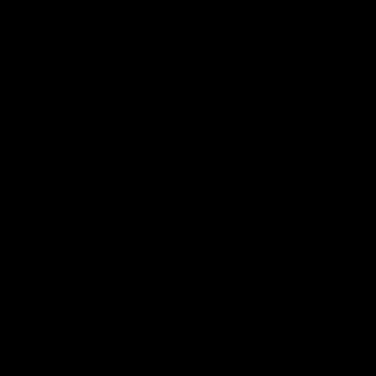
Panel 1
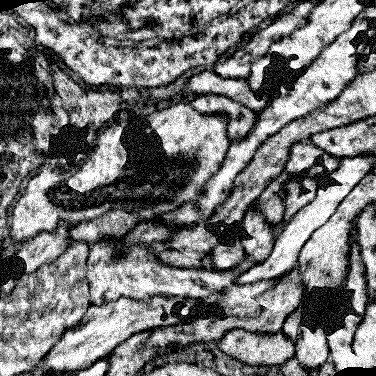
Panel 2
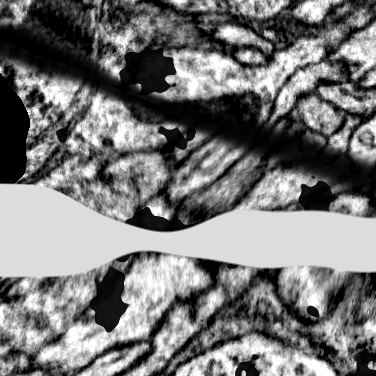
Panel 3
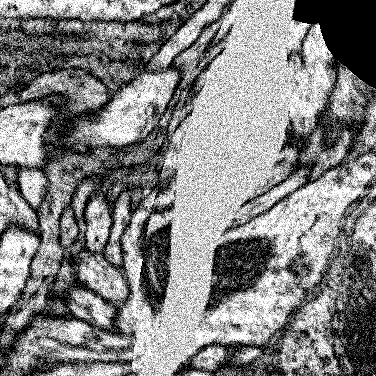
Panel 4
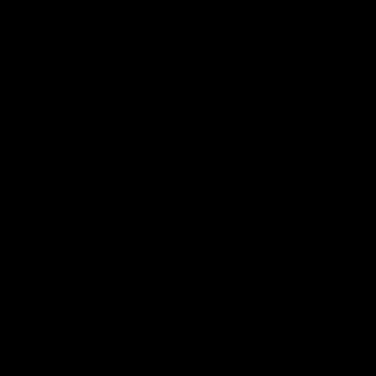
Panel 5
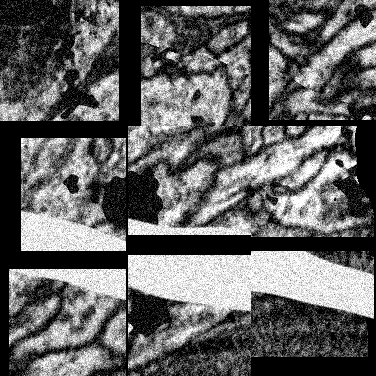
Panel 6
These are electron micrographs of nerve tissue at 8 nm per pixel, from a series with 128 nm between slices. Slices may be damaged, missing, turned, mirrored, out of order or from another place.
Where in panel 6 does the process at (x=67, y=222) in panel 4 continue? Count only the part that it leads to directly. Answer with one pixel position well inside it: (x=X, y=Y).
(x=273, y=132)

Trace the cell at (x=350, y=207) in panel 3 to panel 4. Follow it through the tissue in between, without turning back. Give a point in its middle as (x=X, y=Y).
(x=70, y=81)

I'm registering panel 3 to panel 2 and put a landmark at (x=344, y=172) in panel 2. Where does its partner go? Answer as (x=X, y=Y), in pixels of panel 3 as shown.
(x=366, y=144)

